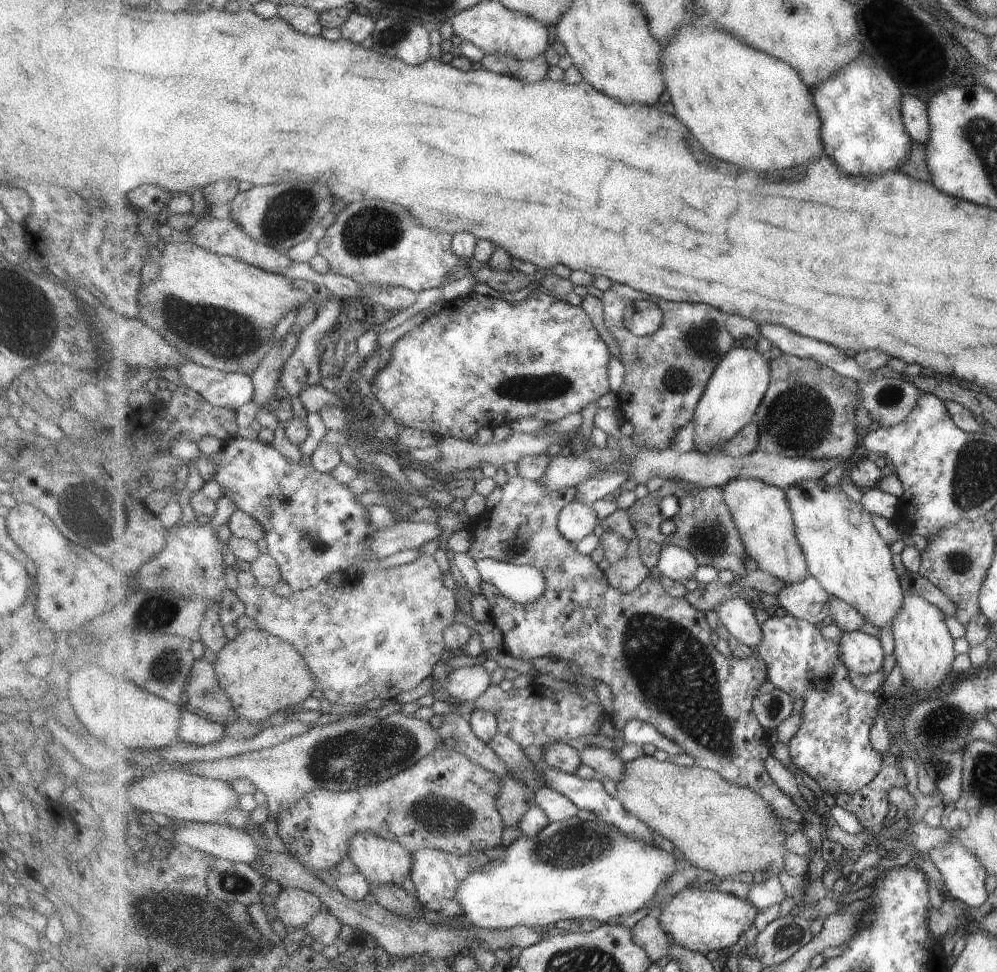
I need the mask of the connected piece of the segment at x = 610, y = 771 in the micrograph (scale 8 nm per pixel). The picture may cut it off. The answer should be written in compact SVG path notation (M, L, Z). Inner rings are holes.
M585 747L580 756L582 764L588 765L596 772L596 776L607 776L618 784L626 778L625 764L618 753L605 750L605 748Z

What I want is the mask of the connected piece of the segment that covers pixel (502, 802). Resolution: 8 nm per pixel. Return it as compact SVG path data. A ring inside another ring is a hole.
M509 775L500 778L500 791L496 797L498 812L503 818L506 827L517 826L522 817L537 806L536 794L523 784Z

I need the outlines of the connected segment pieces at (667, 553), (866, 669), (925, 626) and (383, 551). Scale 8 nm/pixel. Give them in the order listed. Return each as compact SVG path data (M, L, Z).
M679 545L662 547L658 558L660 574L679 582L694 578L695 571L701 564L695 554Z
M853 631L842 635L838 641L840 657L850 668L853 677L869 676L882 670L885 650L878 636Z
M906 592L903 610L897 614L897 618L893 622L893 629L896 663L903 668L908 684L911 684L919 695L934 695L937 693L937 686L949 676L949 671L953 668L953 662L957 656L955 654L955 638L951 636L951 630L943 618L943 611L936 604L931 604L926 598L921 598L919 594Z
M400 521L391 527L378 530L369 542L372 553L385 558L405 549L416 548L433 542L443 534L437 523L411 523Z

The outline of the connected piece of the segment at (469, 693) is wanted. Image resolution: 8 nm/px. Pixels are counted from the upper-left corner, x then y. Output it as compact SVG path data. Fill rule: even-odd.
M483 664L464 668L455 667L446 679L444 687L462 704L473 705L474 701L491 687L493 676L490 673Z

